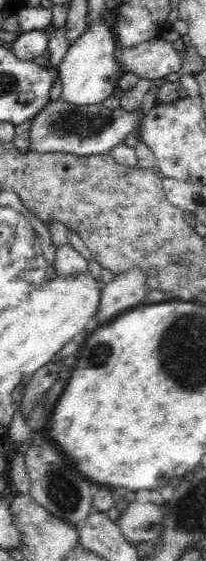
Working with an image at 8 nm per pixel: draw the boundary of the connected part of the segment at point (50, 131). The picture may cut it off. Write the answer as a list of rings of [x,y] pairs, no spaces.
[[[61,99],[49,101],[31,119],[29,151],[69,153],[80,156],[108,154],[113,147],[124,143],[129,133],[136,132],[135,129],[143,117],[140,108],[126,111],[121,108],[109,109],[101,105],[73,106]]]

